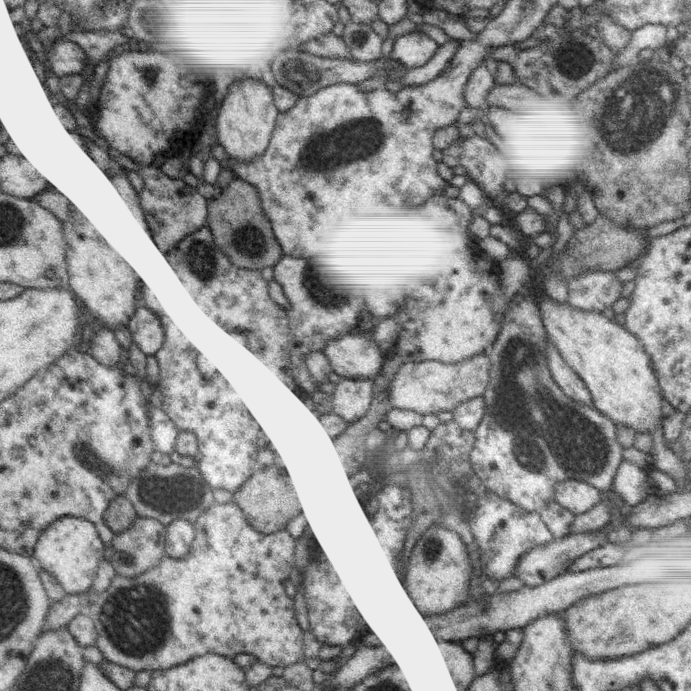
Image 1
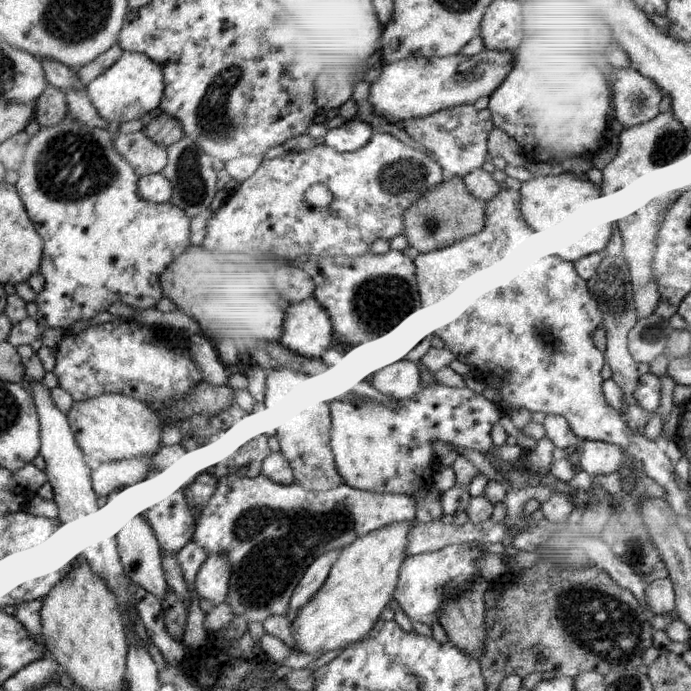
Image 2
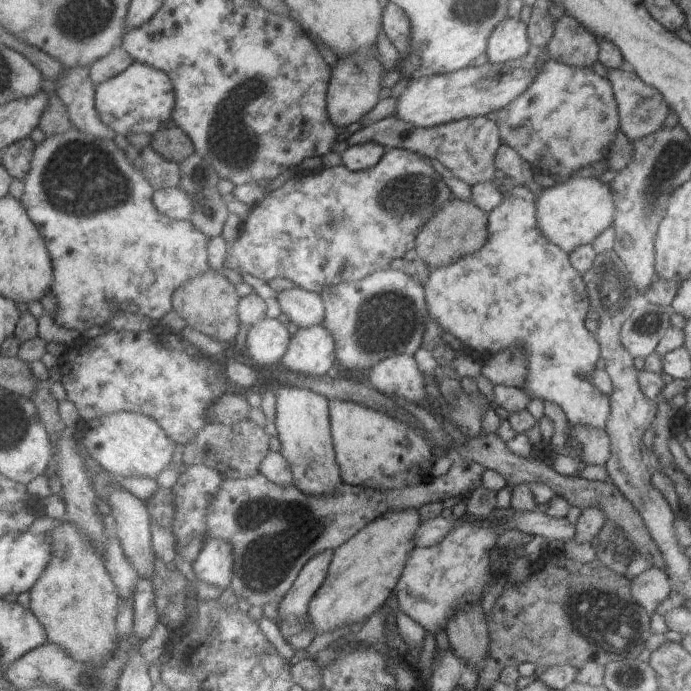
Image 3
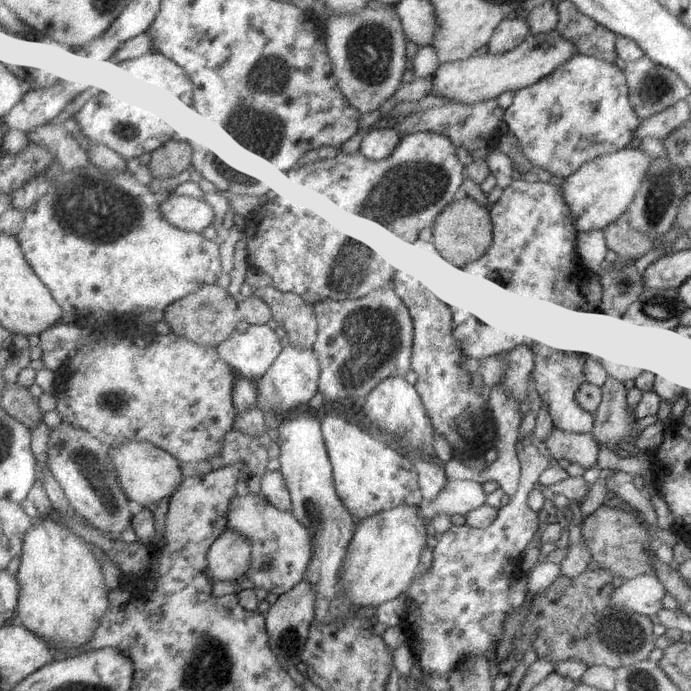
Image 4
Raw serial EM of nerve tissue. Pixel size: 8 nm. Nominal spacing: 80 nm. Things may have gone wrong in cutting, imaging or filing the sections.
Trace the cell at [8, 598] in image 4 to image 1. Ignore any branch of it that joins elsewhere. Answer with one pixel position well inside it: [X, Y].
[541, 671]

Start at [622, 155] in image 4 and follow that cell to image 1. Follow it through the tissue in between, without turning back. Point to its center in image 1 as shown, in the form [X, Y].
[246, 122]

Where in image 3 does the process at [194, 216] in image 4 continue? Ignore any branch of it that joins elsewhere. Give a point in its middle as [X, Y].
[173, 203]

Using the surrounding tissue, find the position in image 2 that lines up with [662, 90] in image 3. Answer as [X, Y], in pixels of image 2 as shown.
[657, 81]

